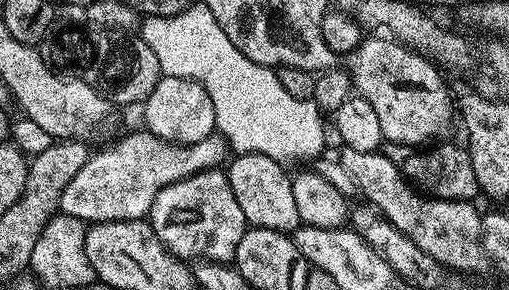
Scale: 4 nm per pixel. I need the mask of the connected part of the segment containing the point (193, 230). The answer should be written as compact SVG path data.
M219 168L196 173L158 191L147 220L162 244L177 257L205 261L231 262L245 229L249 228L234 191L230 191L227 172Z

